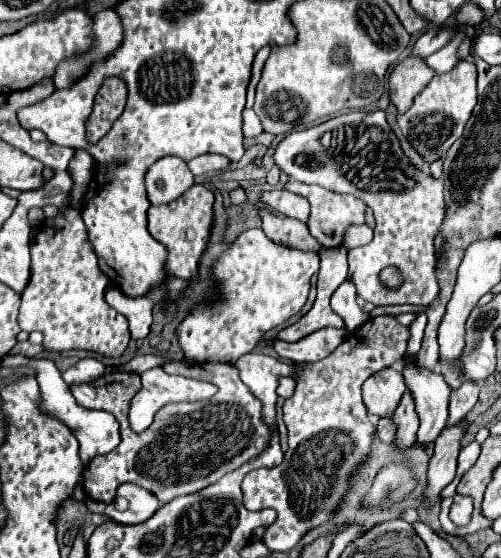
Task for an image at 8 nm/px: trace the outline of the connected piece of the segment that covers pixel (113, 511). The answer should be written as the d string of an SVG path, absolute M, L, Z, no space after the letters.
M133 483L119 485L115 500L110 504L89 498L85 504L92 513L107 515L109 519L125 525L143 523L159 509L159 501L149 491Z

